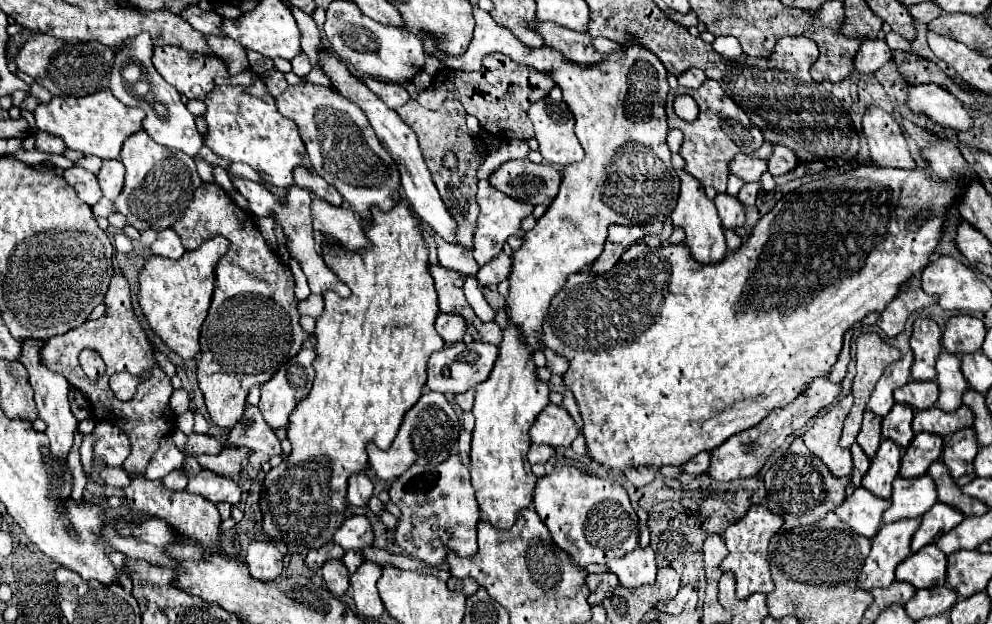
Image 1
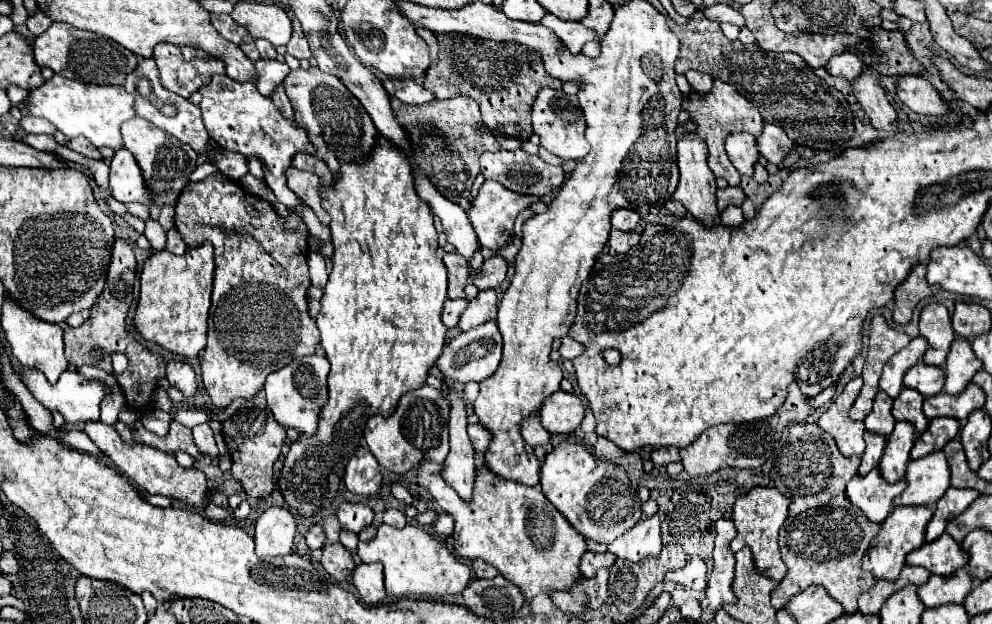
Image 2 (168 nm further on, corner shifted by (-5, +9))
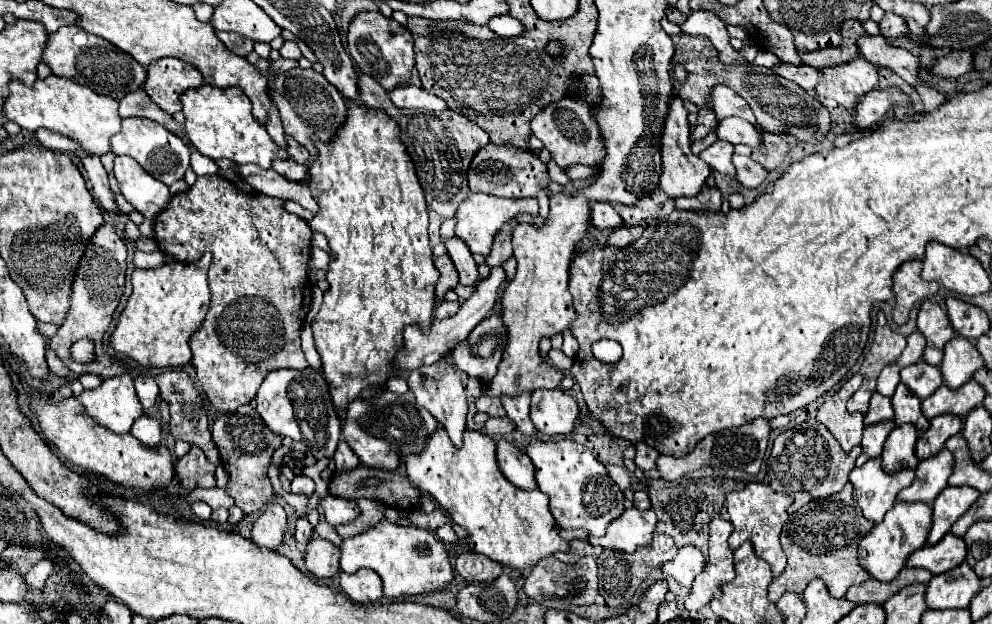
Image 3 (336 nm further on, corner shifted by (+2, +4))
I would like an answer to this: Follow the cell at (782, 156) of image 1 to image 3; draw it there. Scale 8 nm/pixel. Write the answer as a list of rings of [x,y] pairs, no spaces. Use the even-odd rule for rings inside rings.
[[[727,118],[719,122],[717,136],[723,140],[729,140],[731,144],[745,144],[753,150],[763,150],[763,132],[759,132],[757,126],[741,120],[741,118]]]

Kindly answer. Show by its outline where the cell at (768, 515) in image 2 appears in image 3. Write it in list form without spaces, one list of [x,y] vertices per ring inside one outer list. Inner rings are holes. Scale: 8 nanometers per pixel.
[[[755,482],[747,484],[741,492],[729,492],[727,494],[727,512],[729,512],[731,524],[735,526],[733,534],[729,536],[729,548],[737,550],[743,542],[751,542],[755,554],[771,566],[771,572],[777,578],[785,570],[785,554],[779,544],[779,534],[787,520],[787,506],[791,506],[791,504],[793,504],[791,496],[777,494],[771,486],[755,484]]]

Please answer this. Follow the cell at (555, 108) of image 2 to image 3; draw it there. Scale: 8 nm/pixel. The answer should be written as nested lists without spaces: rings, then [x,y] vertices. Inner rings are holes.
[[[565,96],[557,102],[543,106],[531,120],[531,134],[543,142],[543,146],[551,152],[551,158],[561,168],[569,164],[595,166],[603,158],[603,144],[599,144],[599,130],[595,128],[595,120],[591,120],[589,116],[589,104],[583,98]]]

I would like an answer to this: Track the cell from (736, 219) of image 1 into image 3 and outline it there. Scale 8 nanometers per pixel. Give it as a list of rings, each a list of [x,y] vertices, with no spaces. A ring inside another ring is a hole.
[[[703,188],[693,198],[679,198],[675,200],[675,206],[679,210],[697,210],[697,212],[719,212],[721,210],[721,190],[719,188]]]

